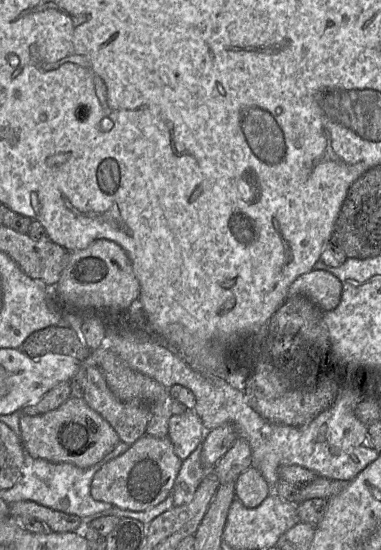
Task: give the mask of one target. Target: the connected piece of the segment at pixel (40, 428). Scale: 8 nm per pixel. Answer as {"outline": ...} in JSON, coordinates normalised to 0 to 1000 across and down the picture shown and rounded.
{"outline":[[[181,722],[150,744],[123,751],[52,755],[55,802],[89,835],[134,842],[176,842],[231,853],[262,840],[315,804],[299,778],[257,749],[234,740],[218,722]]]}

